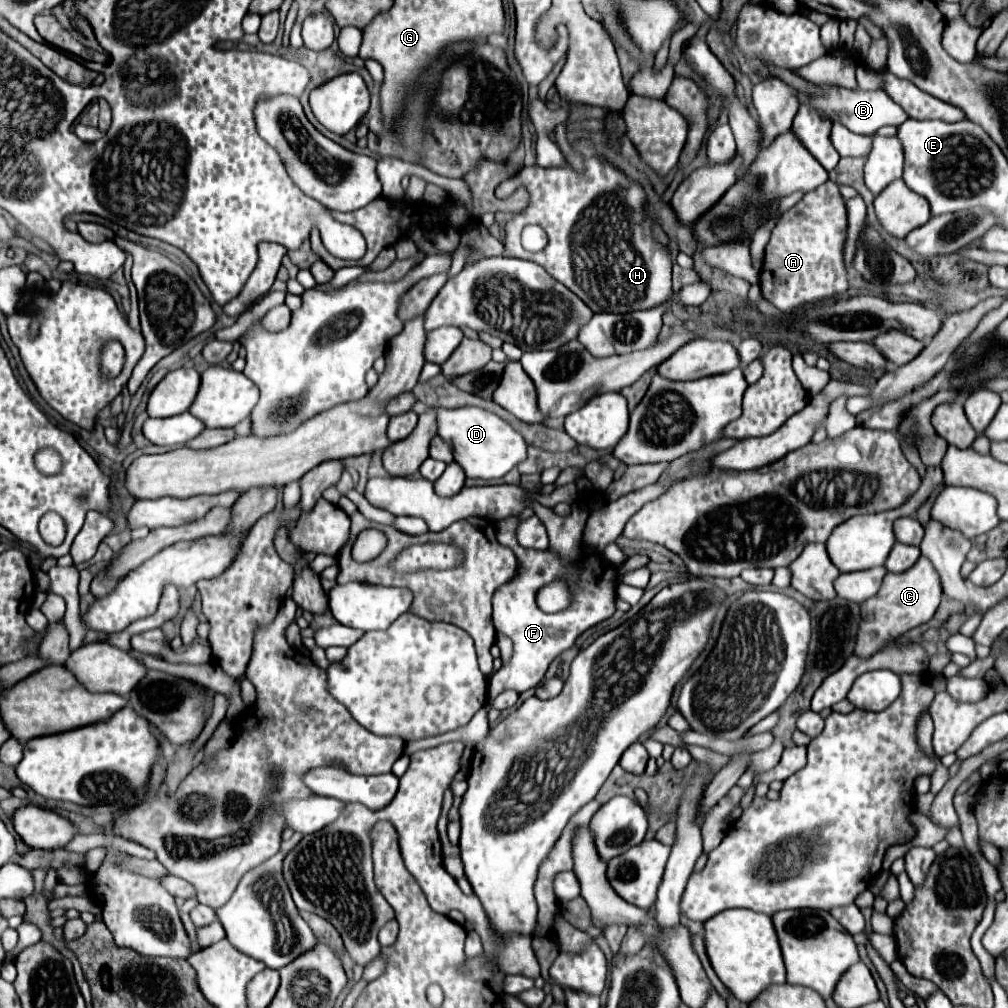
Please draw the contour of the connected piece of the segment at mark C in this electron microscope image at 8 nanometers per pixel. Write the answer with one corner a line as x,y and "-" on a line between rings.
920,556
918,562
900,574
886,574
882,582
882,590
874,598
868,598
862,604
862,626
858,632
856,642
856,656
870,658
878,650
882,650
888,642
894,642
902,632
908,632
920,624
926,624
942,598
942,584
938,580
938,572
934,572
934,566
928,558

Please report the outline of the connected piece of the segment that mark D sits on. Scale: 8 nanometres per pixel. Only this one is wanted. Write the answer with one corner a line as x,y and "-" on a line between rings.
464,406
456,410
440,408
438,410
438,436
450,442
454,452
454,462
458,462
468,478
502,478
512,468
528,458
528,444
520,432
516,432
500,416
486,412
476,406

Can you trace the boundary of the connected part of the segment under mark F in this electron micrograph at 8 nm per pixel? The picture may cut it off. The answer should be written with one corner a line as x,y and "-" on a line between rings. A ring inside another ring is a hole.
512,516
506,520
498,522
498,542
506,548
510,548
518,562
522,564
520,574
508,582
506,586
498,588
494,594
494,628
498,634
504,634
512,640
514,644
514,652
512,658
490,676
490,686
488,686
488,696
496,698
500,692
512,688
516,692
524,692
530,688
536,688
540,684
540,680
544,678
550,662
562,654
564,650
568,650
574,640
588,630
590,626
610,618
614,614
614,590
616,590
616,566
608,564
604,558
600,556
584,556
576,568
574,574
570,574
570,568
550,550
530,550
530,548
522,548
516,538
514,538
514,530
518,524
519,518
-
558,576
570,576
572,580
576,580
576,590
574,590
574,600
570,604
570,608
556,612
556,614
546,614
536,610
536,592
552,582

